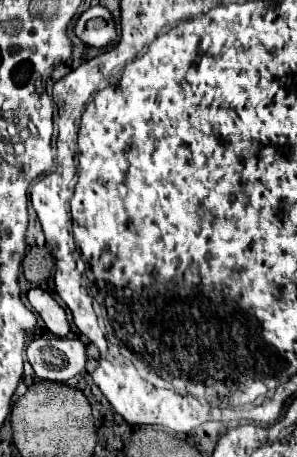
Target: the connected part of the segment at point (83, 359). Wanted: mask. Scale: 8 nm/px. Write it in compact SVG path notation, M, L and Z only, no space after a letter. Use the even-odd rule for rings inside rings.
M34 339L28 349L28 361L34 373L46 381L66 383L80 375L88 363L86 345L80 339Z

